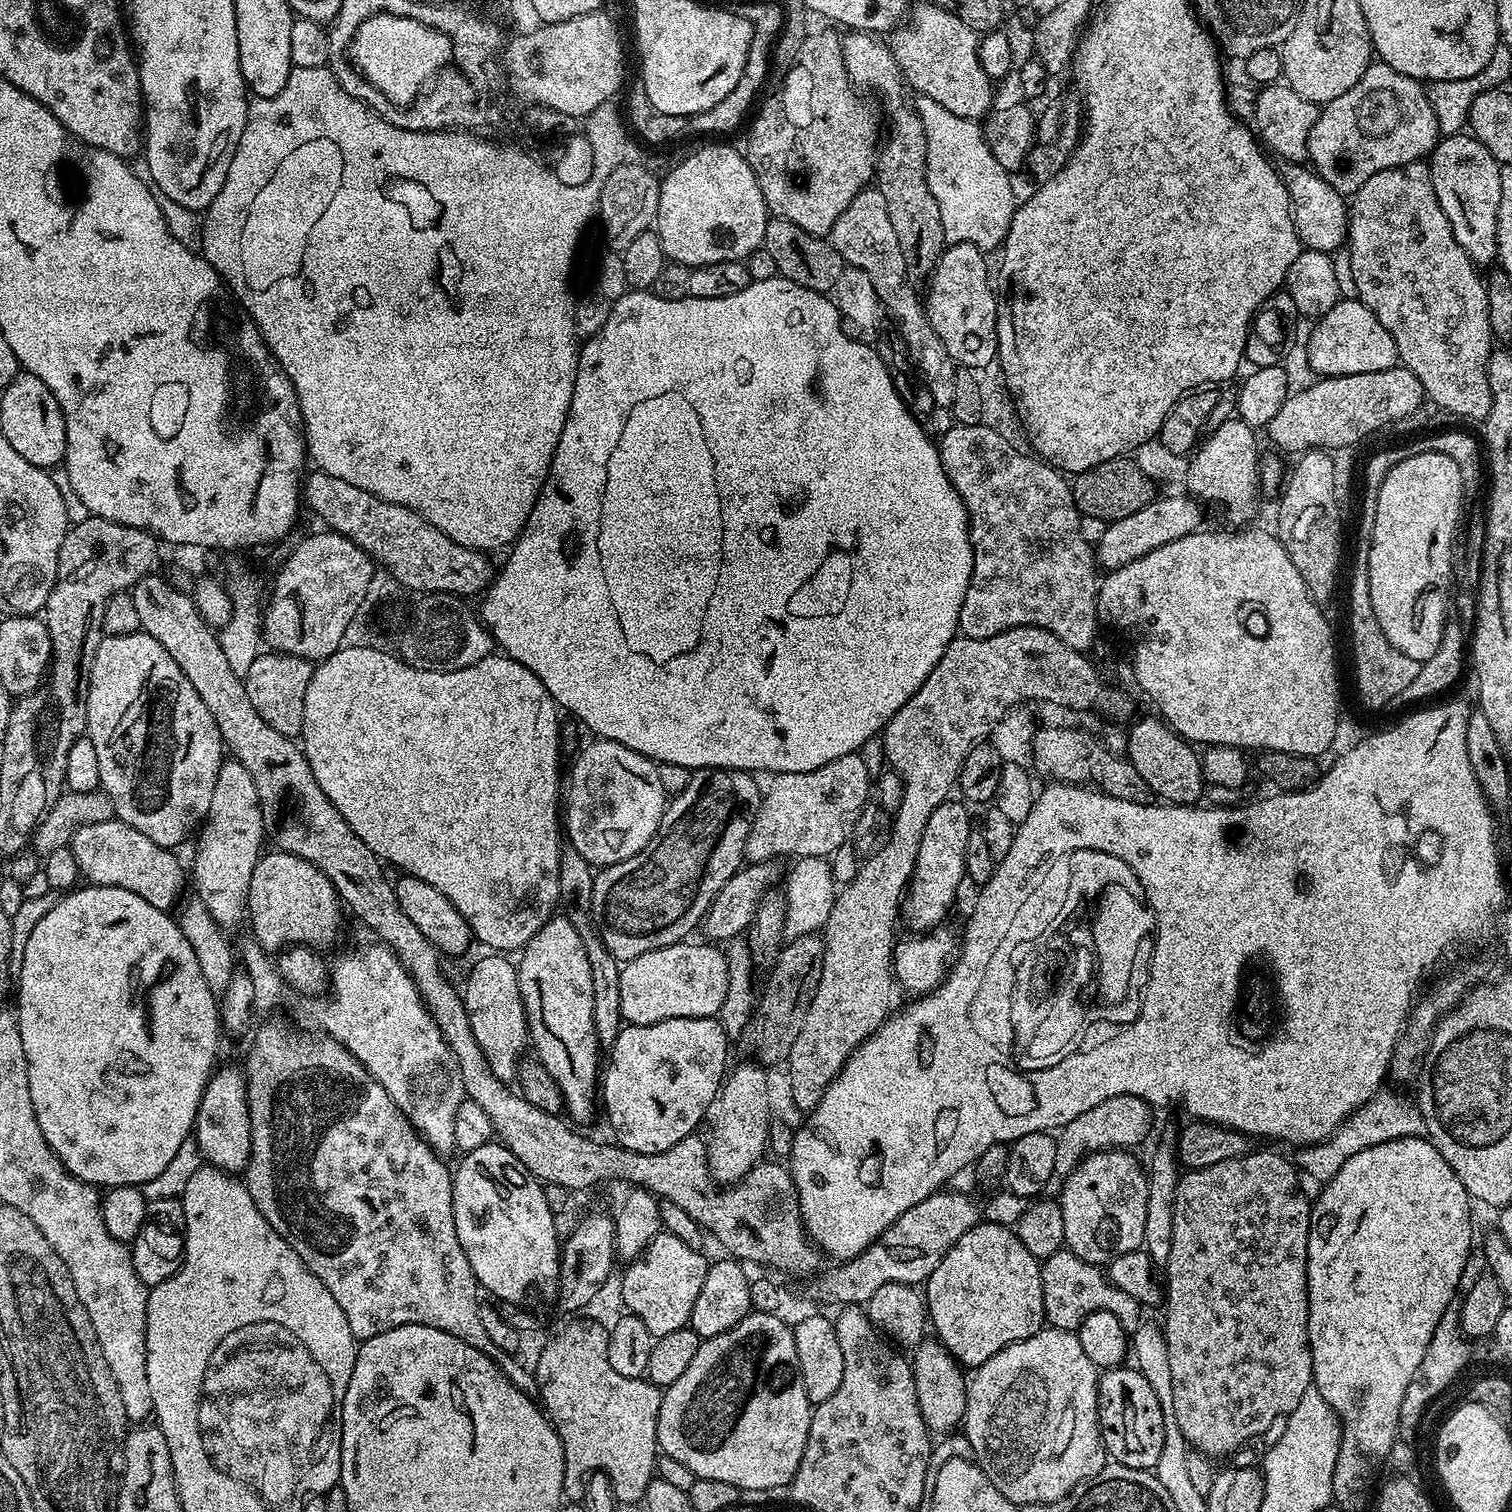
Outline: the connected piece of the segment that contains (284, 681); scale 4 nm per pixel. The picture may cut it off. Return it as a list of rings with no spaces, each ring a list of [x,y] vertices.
[[[264,650],[254,658],[249,673],[244,676],[246,694],[250,694],[254,710],[258,710],[258,714],[262,714],[262,722],[266,722],[266,726],[274,726],[278,734],[299,737],[306,706],[306,686],[310,686],[313,667],[313,661],[303,660],[300,656]]]

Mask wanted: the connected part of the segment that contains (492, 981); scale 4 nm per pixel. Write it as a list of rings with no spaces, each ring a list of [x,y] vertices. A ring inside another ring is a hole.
[[[484,954],[468,972],[468,981],[462,984],[466,1014],[470,1018],[470,1030],[482,1046],[482,1054],[499,1080],[512,1082],[517,1079],[522,1057],[529,1047],[528,1015],[522,1002],[518,968],[507,955]]]

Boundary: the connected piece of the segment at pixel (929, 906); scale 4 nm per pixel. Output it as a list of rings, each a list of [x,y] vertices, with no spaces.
[[[945,798],[930,814],[926,830],[922,830],[922,842],[918,846],[916,865],[912,879],[906,889],[906,899],[902,904],[902,920],[912,927],[916,934],[931,932],[945,923],[948,911],[960,892],[960,883],[965,883],[966,842],[974,829],[969,805],[959,799]]]

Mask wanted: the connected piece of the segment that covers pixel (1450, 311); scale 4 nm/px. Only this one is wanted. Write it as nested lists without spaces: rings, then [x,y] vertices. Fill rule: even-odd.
[[[1424,160],[1394,166],[1390,170],[1382,170],[1378,174],[1374,174],[1374,178],[1366,178],[1364,185],[1354,193],[1350,200],[1346,251],[1353,267],[1358,298],[1376,315],[1378,322],[1382,322],[1382,326],[1386,326],[1386,330],[1390,330],[1390,338],[1394,338],[1399,363],[1403,367],[1409,368],[1418,378],[1418,382],[1422,382],[1425,397],[1438,407],[1445,408],[1453,418],[1460,419],[1461,416],[1464,420],[1483,422],[1490,414],[1490,402],[1492,401],[1488,381],[1488,359],[1494,347],[1490,328],[1490,310],[1487,309],[1485,281],[1482,279],[1481,273],[1476,273],[1479,272],[1477,265],[1472,263],[1466,250],[1462,250],[1462,246],[1458,246],[1458,242],[1454,238],[1454,230],[1450,230],[1450,222],[1434,194],[1432,173]]]

